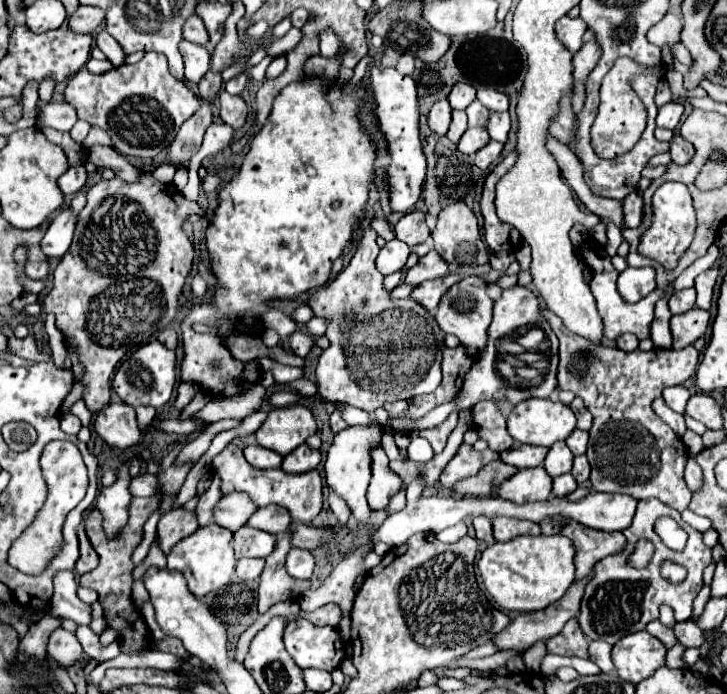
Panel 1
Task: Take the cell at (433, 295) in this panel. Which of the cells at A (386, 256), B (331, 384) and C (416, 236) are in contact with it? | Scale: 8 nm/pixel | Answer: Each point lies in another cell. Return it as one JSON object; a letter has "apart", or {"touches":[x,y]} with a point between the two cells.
{"A":"apart","B":{"touches":[421,305]},"C":"apart"}

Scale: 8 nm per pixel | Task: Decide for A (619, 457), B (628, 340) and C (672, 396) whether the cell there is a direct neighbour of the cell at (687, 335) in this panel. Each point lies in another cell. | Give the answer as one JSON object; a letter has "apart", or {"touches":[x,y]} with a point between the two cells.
{"A":{"touches":[683,347]},"B":"apart","C":"apart"}

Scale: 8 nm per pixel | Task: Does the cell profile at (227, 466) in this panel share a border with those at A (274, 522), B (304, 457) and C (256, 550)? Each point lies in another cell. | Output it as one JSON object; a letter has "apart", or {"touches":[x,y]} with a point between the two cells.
{"A":{"touches":[279,506]},"B":{"touches":[296,473]},"C":"apart"}

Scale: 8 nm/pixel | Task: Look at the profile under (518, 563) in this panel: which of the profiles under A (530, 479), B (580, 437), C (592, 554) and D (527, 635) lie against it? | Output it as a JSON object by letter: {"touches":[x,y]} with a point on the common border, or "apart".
{"A":"apart","B":"apart","C":{"touches":[573,548]},"D":{"touches":[549,605]}}

